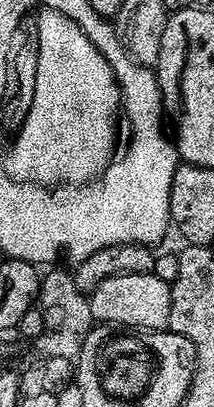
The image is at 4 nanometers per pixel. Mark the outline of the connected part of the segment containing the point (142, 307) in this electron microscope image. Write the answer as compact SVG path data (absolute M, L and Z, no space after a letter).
M155 272L151 274L115 274L98 284L87 295L90 312L97 323L113 328L131 328L136 332L168 330L172 287Z

